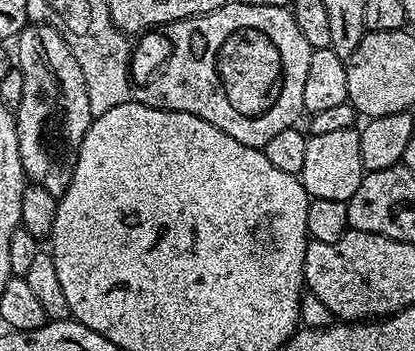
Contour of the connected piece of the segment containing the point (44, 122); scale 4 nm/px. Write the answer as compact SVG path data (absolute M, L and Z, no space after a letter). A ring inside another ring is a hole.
M31 22L16 36L17 43L16 67L24 77L24 97L20 97L16 108L22 170L26 172L26 178L33 186L43 187L48 193L61 197L72 181L78 150L84 141L84 133L88 133L92 122L88 105L88 89L84 85L84 73L80 73L80 65L76 62L76 57L72 57L72 49L64 41L64 37L57 29L46 23Z

